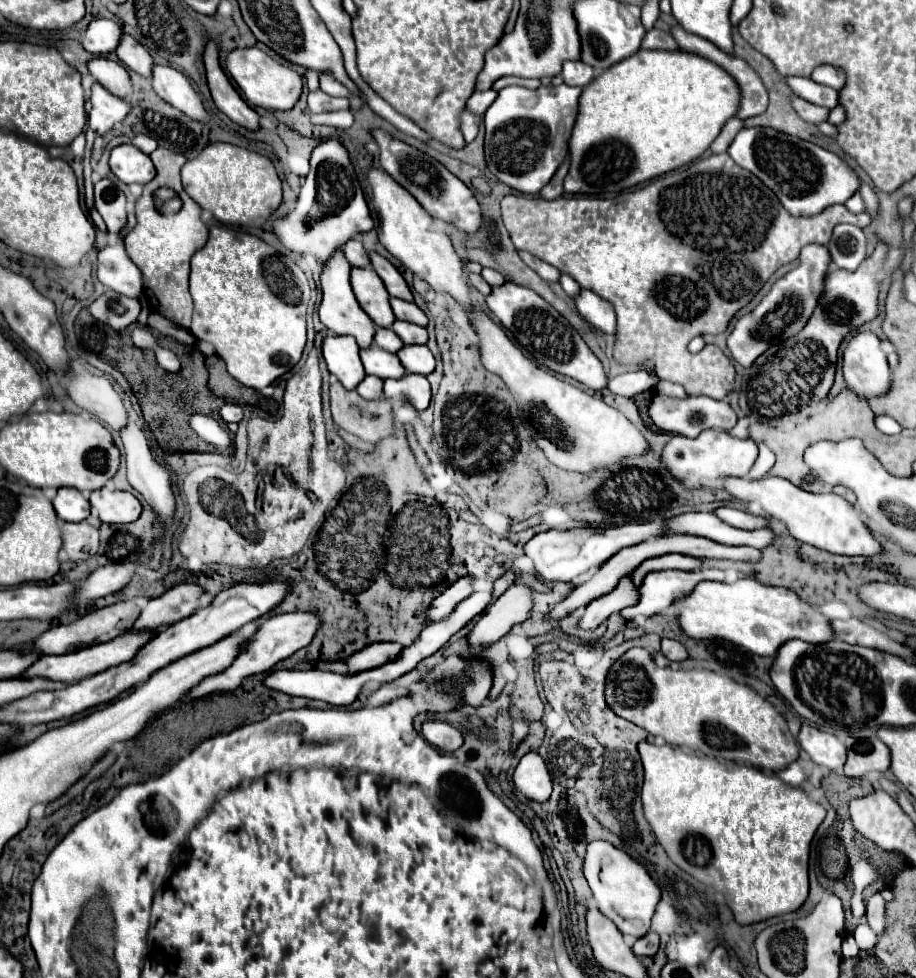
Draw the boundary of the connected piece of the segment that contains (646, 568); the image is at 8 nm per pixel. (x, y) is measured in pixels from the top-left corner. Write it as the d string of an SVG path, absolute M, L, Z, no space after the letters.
M660 555L654 559L642 561L630 575L634 585L640 585L642 579L652 571L666 571L666 569L700 569L700 561L696 557L686 555Z

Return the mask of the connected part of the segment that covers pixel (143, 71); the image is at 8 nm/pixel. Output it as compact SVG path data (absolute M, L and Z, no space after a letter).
M122 35L122 39L120 39L120 43L118 43L118 47L116 47L116 55L118 55L118 59L126 65L126 67L130 67L132 71L136 71L136 73L140 73L140 75L144 75L144 77L150 77L150 67L152 67L152 57L148 55L148 51L140 45L140 43L136 43L130 35Z

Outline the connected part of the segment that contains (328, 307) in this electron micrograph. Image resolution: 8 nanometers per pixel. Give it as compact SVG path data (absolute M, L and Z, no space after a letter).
M338 251L338 253L334 253L334 257L330 257L330 261L326 263L326 269L320 275L322 303L318 307L318 317L320 317L320 323L332 335L352 335L360 349L368 349L372 345L376 327L374 327L374 323L370 323L370 317L362 311L362 307L358 307L358 301L354 299L354 293L350 291L350 269L352 267L346 263L346 257L342 255L342 251Z

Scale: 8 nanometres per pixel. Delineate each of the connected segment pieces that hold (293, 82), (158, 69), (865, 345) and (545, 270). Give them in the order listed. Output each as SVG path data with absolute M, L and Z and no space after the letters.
M258 47L230 51L226 57L226 69L232 75L232 79L236 81L238 89L242 91L246 101L254 107L262 107L268 111L290 111L300 99L302 77L294 69L278 63L268 53L260 51Z
M168 65L152 67L152 87L154 91L172 107L186 113L190 119L204 121L208 117L200 95L194 91L190 79Z
M858 333L848 341L842 355L842 371L850 389L866 399L884 393L890 385L886 353L872 333Z
M520 251L520 259L522 259L530 269L534 269L546 283L558 283L558 281L560 281L558 269L554 269L552 265L536 259L534 255L530 255L530 253L526 253L526 251Z

